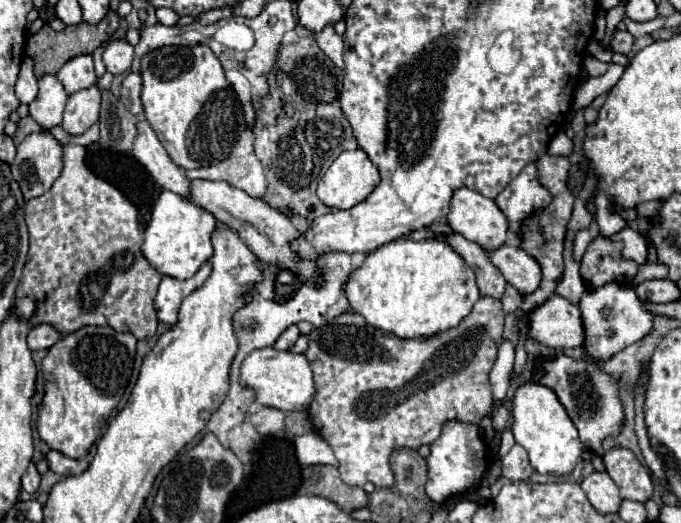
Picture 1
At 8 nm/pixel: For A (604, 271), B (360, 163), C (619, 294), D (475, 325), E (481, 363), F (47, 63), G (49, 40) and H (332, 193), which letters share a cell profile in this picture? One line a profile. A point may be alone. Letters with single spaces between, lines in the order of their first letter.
A
B H
C
D E
F G

